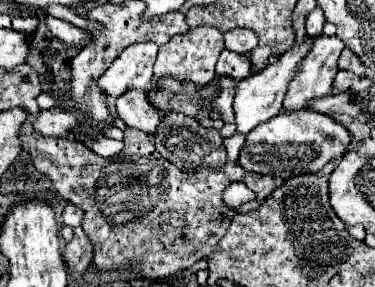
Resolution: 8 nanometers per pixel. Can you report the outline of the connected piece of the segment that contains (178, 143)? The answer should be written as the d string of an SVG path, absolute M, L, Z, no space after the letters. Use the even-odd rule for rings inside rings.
M170 113L162 117L162 123L154 135L156 149L172 165L198 165L198 169L216 171L226 163L226 151L222 149L222 139L216 129L204 129L196 119L182 113Z

